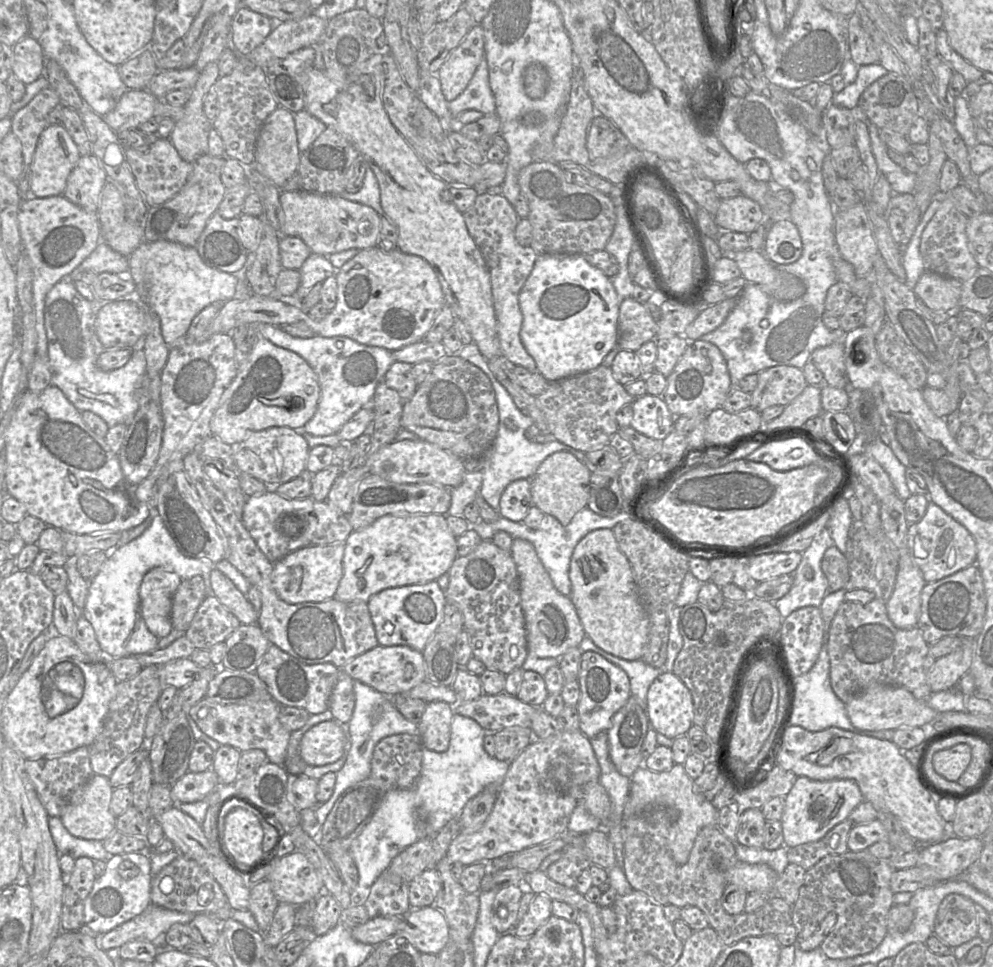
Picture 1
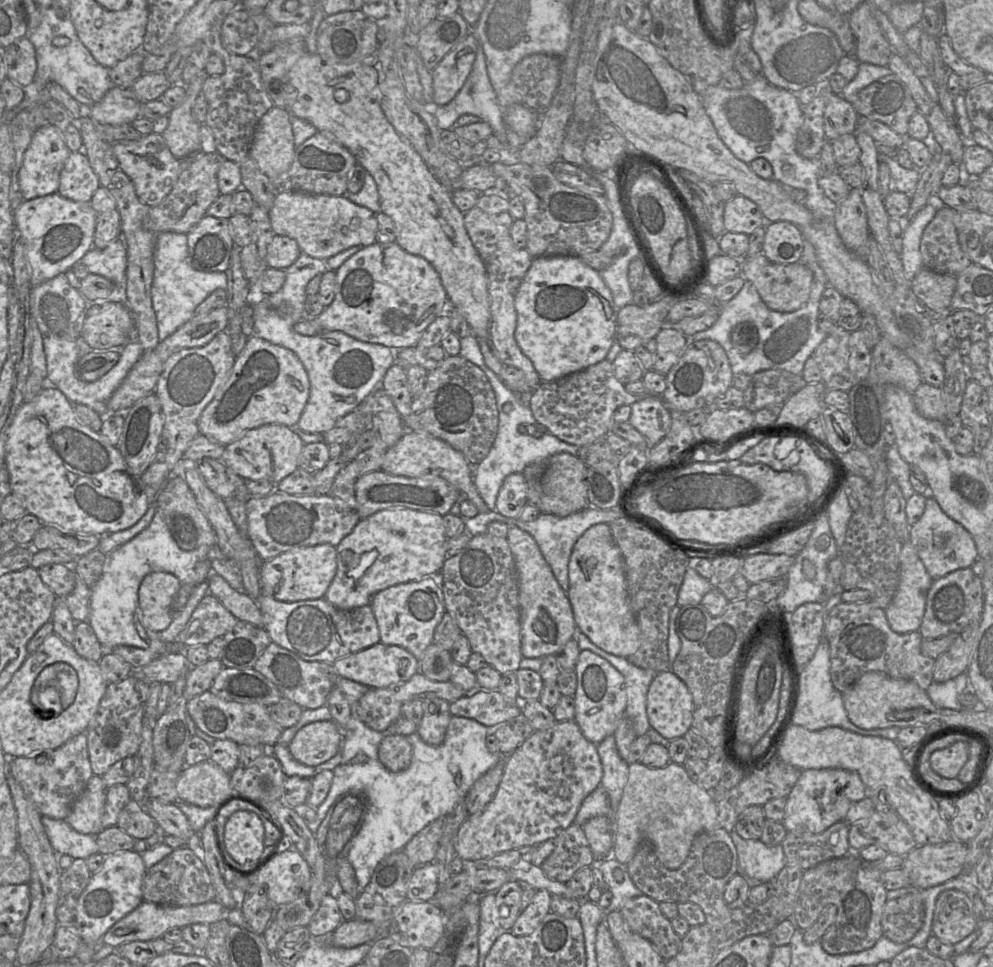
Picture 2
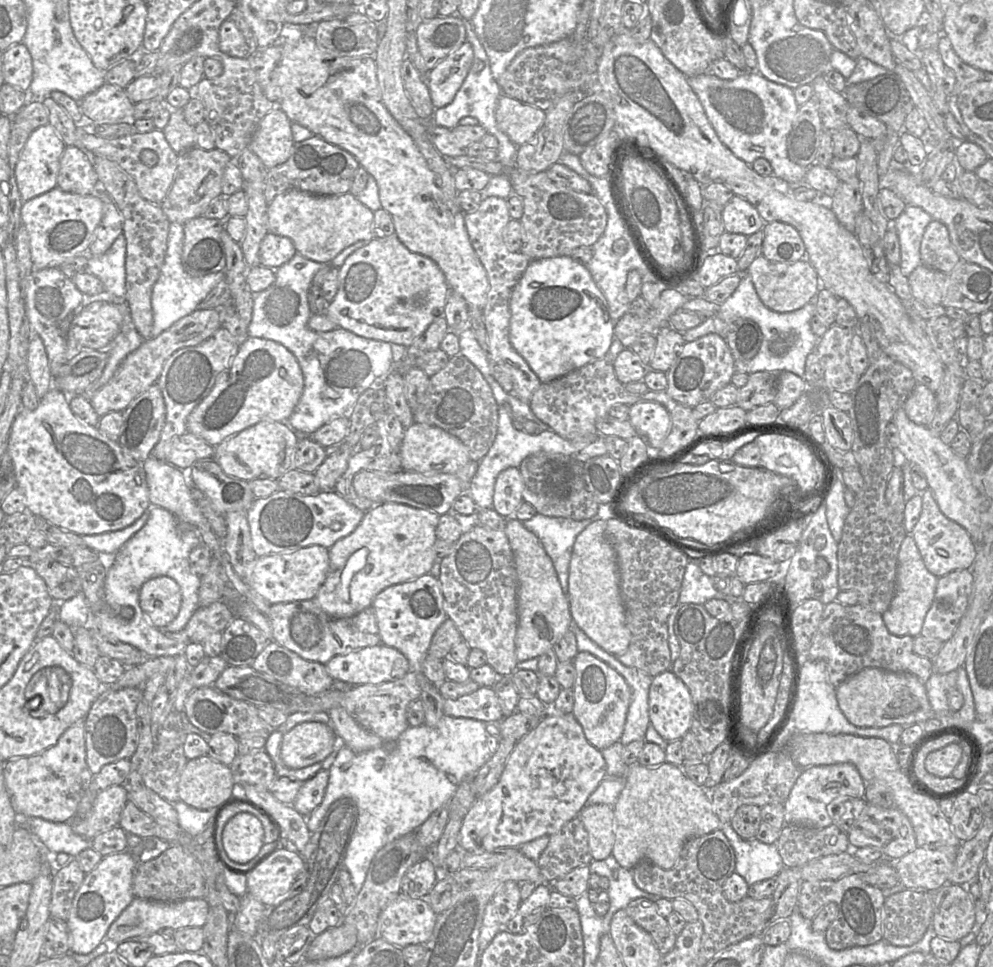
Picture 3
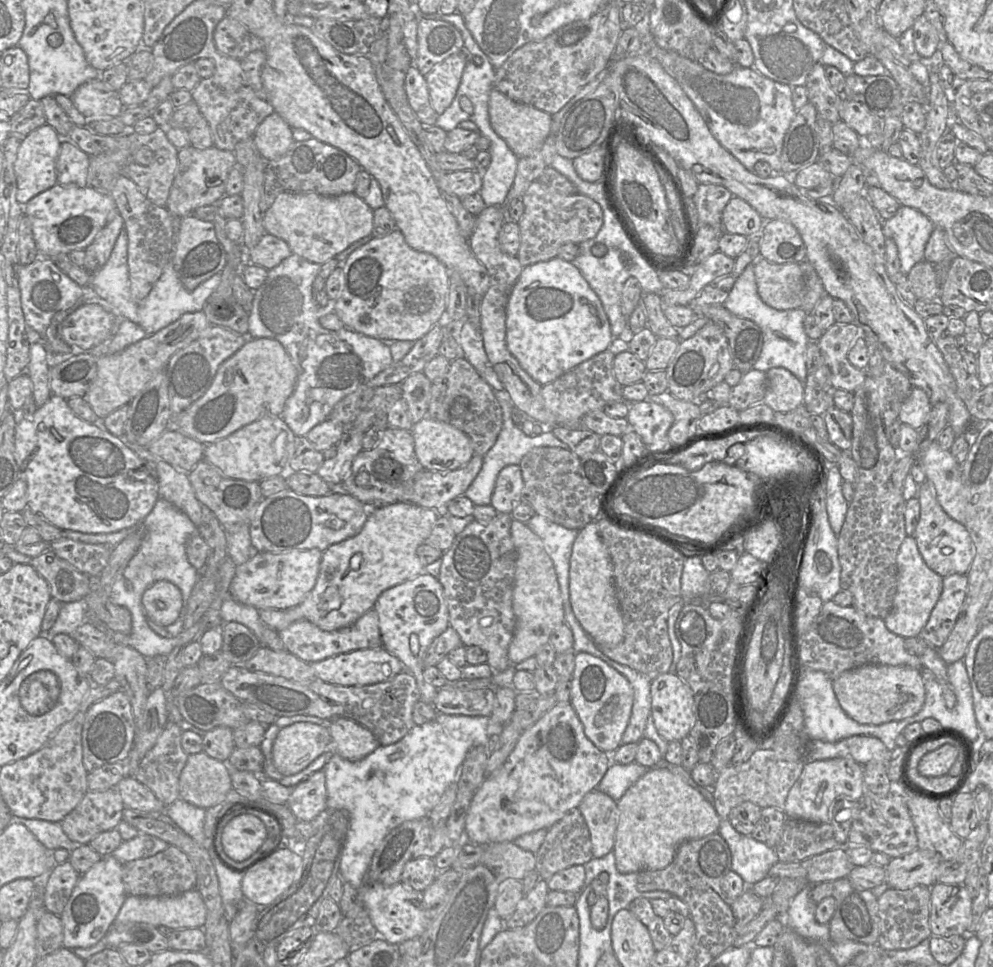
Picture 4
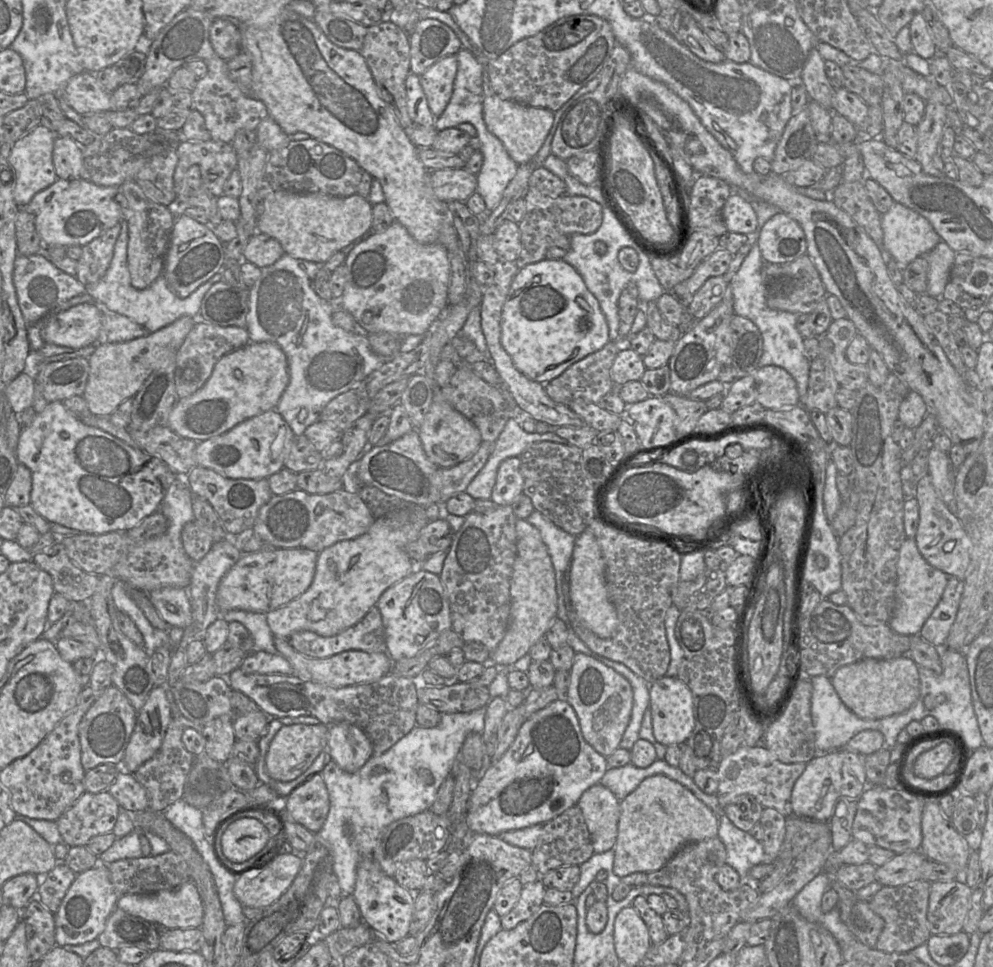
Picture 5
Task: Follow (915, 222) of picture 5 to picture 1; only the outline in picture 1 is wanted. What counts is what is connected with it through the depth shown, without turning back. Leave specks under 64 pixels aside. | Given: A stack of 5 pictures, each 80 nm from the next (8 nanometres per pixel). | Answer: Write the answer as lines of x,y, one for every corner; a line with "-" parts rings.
933,199
926,209
921,221
917,225
910,242
902,252
902,265
905,269
906,279
905,285
913,289
918,279
925,271
922,257
920,255
919,246
921,241
922,233
937,211
940,205
941,199

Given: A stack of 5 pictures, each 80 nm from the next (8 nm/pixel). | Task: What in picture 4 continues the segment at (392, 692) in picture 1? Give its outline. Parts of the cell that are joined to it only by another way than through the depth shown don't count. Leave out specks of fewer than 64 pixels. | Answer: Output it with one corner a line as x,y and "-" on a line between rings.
383,646
338,654
309,664
313,669
315,678
326,683
342,686
364,686
381,683
392,679
404,669
399,659
388,652

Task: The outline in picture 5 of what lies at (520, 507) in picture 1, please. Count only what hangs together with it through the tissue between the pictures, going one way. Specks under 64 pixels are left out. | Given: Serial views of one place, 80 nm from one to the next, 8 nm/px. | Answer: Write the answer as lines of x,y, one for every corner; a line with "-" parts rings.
519,456
506,458
498,467
490,500
496,506
511,505
514,499
522,494
523,485

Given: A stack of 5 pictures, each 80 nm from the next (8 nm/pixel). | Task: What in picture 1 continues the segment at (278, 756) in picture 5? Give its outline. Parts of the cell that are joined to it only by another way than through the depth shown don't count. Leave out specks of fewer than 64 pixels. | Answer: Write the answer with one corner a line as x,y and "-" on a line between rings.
334,719
323,721
310,728
300,742
300,755
311,766
332,764
349,751
345,725

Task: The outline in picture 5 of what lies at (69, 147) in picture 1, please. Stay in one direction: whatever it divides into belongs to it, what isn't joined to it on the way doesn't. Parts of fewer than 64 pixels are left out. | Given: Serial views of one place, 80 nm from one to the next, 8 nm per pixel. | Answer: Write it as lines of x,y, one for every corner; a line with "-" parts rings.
38,125
27,135
13,143
9,162
16,172
14,200
19,208
25,208
38,192
52,185
57,179
53,164
55,134
45,125

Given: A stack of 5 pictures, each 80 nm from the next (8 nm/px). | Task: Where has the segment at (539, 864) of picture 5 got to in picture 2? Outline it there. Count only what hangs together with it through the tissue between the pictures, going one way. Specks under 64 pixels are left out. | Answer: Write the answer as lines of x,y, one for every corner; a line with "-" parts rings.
572,823
554,839
554,850
540,867
548,878
567,883
578,870
591,866
593,861
582,827

